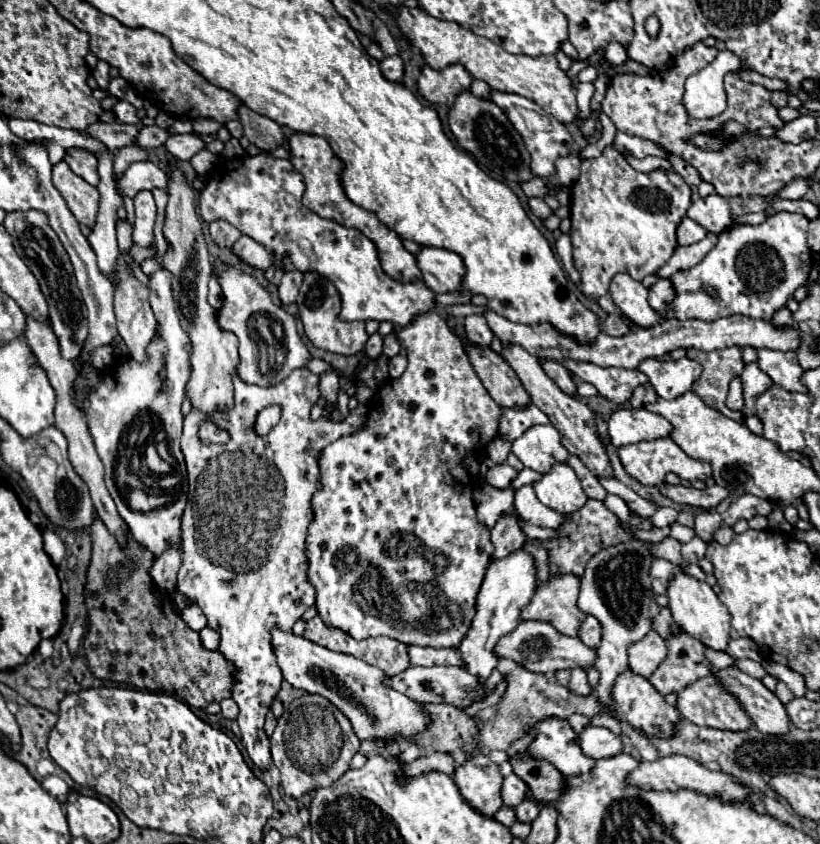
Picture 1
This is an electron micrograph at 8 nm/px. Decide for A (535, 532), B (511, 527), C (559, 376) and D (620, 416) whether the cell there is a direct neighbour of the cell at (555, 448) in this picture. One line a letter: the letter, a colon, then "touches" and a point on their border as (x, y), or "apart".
A: apart
B: apart
C: apart
D: apart

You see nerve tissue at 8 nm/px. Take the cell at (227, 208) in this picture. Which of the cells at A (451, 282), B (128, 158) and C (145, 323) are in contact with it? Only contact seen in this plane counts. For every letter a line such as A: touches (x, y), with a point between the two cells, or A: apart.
A: touches (428, 286)
B: apart
C: apart

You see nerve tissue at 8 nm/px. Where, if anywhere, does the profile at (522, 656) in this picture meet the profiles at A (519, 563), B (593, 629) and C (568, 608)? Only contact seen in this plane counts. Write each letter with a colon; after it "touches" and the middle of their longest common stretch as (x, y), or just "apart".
A: touches (501, 636)
B: touches (584, 644)
C: touches (550, 624)

